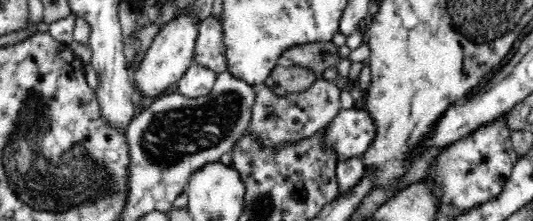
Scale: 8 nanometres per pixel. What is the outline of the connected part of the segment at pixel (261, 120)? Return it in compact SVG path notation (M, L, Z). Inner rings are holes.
M316 79L308 88L301 91L277 95L265 82L256 86L256 96L252 107L248 137L256 143L259 150L281 152L287 145L295 141L307 139L324 128L341 106L339 105L339 92L337 83L328 80Z

